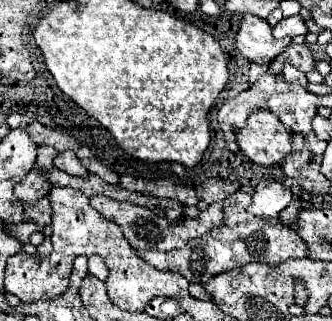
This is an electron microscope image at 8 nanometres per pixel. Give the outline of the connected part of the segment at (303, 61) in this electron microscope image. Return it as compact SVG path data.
M292 43L284 53L280 53L280 55L270 63L268 71L274 73L274 75L278 75L278 73L282 75L284 63L290 63L290 65L294 65L296 69L300 69L300 71L304 71L304 73L316 69L316 59L314 59L314 55L312 55L312 51L308 49L306 43L302 43L302 45Z

